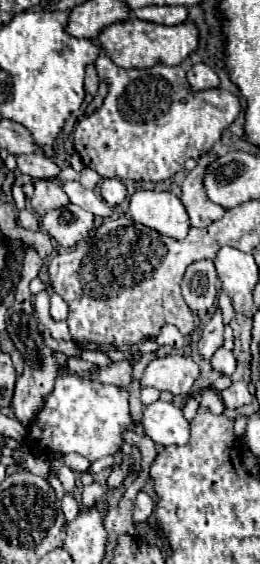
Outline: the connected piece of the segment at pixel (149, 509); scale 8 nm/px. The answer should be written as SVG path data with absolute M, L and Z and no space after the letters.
M140 492L134 502L134 522L138 524L138 522L148 520L152 512L154 512L154 500L146 492Z

